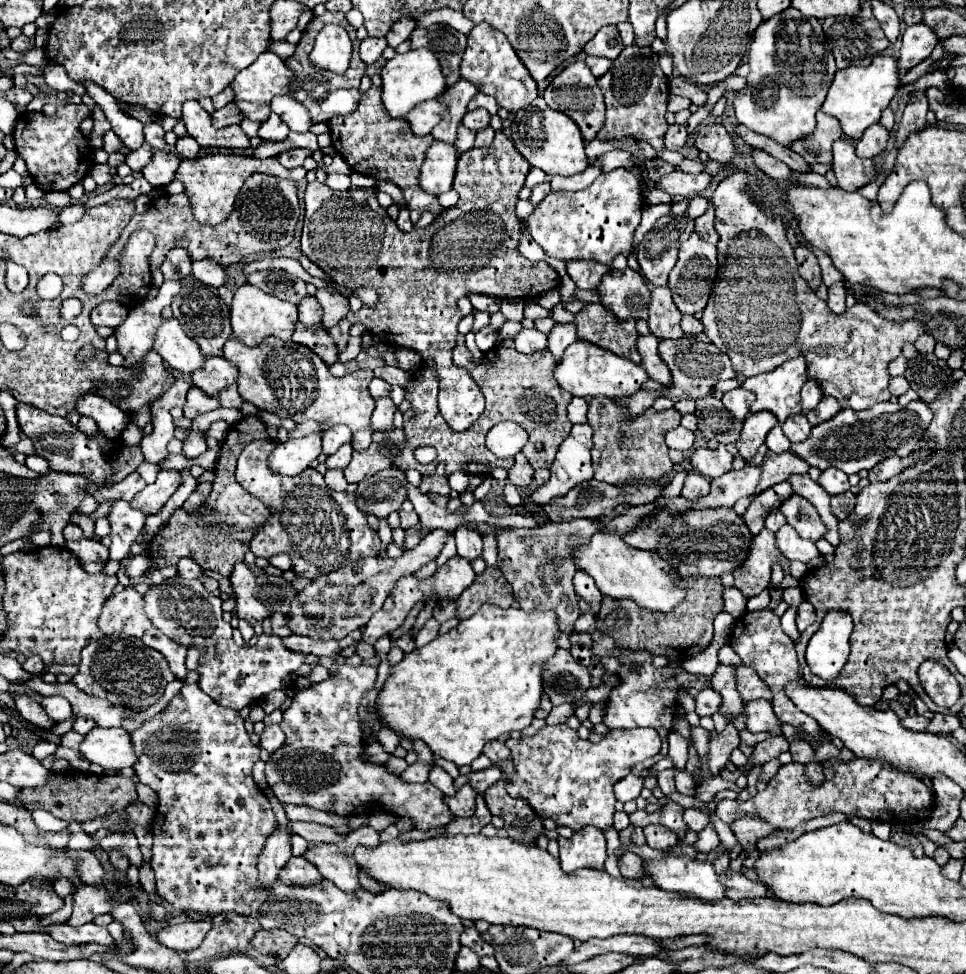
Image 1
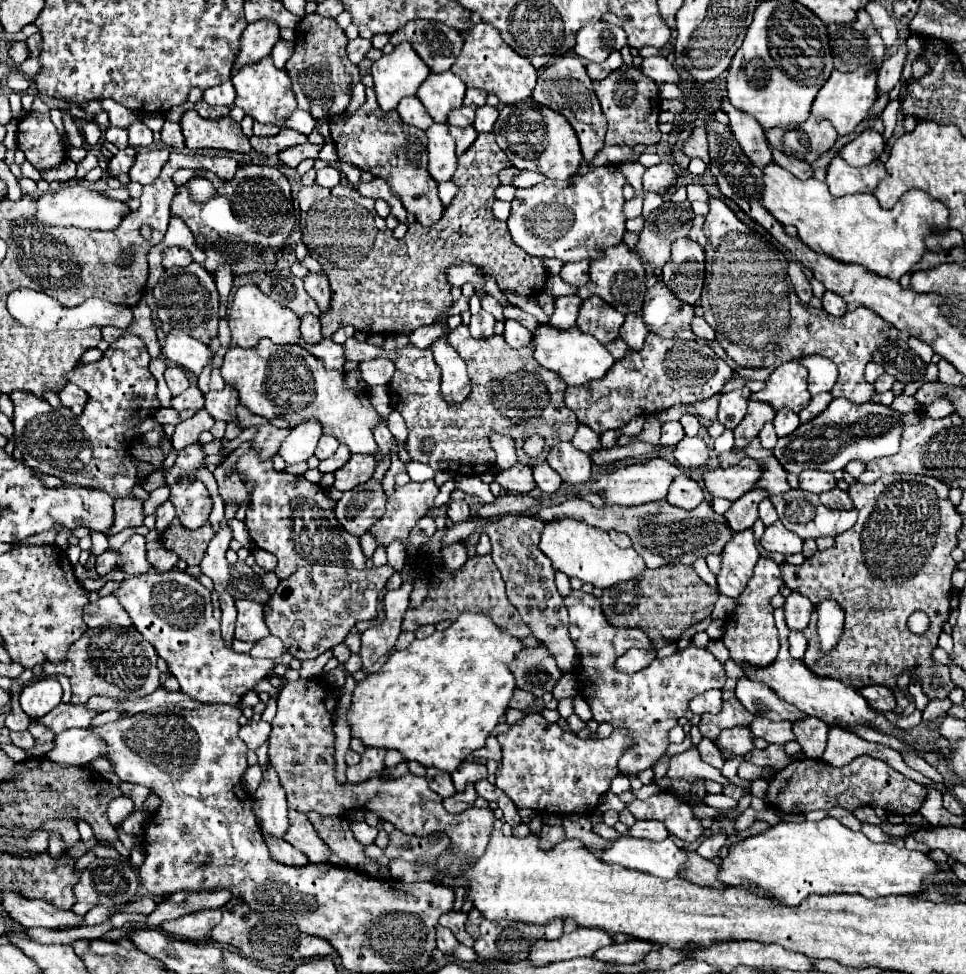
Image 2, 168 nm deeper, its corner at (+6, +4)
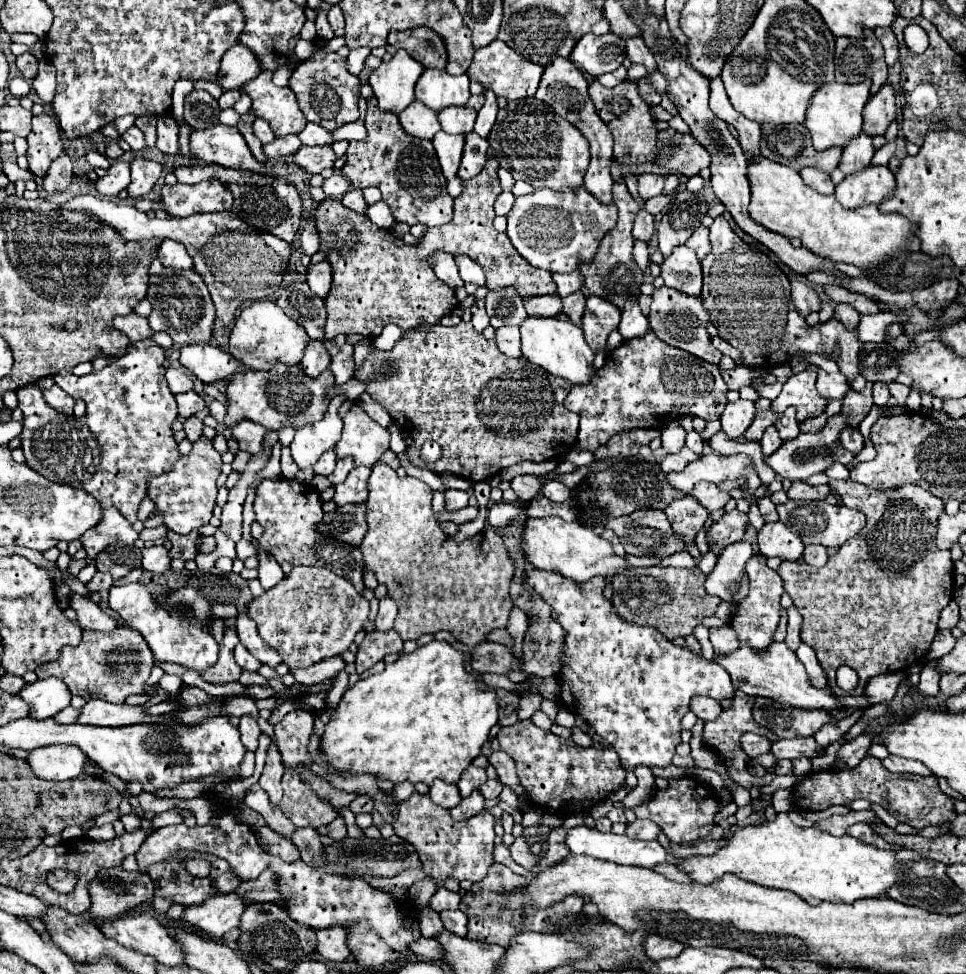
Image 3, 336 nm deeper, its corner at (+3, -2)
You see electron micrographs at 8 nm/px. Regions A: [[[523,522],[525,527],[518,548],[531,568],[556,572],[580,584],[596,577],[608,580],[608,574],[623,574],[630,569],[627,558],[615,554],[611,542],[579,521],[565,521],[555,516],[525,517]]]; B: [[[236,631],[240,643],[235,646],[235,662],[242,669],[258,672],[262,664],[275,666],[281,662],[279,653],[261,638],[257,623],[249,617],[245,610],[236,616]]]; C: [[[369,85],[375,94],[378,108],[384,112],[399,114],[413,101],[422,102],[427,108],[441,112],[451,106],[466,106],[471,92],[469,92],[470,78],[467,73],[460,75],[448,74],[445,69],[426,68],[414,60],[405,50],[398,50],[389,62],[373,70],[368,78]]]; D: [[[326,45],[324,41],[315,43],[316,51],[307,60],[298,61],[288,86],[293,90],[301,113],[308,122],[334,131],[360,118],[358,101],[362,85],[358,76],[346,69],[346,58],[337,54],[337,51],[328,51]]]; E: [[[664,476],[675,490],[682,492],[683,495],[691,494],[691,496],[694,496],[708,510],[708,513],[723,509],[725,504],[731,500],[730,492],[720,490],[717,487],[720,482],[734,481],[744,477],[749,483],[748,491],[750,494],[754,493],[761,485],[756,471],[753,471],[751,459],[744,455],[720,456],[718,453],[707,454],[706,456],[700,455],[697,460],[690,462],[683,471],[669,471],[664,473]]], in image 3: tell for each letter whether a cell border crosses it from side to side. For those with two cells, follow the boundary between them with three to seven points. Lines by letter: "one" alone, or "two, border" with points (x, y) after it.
A: one
B: two, border (239, 643), (244, 645), (262, 663)
C: two, border (425, 69), (413, 88), (415, 100)
D: one
E: two, border (716, 485), (710, 481), (703, 480), (690, 493)

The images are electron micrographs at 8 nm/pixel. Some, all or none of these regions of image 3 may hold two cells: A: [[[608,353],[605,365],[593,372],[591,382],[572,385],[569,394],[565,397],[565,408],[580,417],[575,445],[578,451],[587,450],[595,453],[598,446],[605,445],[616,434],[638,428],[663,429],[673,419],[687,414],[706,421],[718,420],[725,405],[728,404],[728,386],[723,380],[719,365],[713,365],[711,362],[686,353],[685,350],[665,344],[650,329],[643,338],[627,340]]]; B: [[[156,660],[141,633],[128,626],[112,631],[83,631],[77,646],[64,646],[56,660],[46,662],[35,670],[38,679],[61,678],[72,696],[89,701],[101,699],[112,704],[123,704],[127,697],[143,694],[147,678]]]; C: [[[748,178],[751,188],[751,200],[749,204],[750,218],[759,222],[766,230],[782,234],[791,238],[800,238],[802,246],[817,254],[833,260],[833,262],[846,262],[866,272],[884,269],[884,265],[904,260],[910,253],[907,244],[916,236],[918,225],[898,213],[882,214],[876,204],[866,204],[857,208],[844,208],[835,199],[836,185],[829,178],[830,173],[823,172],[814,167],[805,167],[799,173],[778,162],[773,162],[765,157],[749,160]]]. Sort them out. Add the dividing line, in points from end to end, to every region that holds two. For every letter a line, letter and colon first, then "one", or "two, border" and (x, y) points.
A: one
B: one
C: two, border (799, 173), (804, 183), (821, 193), (833, 195)

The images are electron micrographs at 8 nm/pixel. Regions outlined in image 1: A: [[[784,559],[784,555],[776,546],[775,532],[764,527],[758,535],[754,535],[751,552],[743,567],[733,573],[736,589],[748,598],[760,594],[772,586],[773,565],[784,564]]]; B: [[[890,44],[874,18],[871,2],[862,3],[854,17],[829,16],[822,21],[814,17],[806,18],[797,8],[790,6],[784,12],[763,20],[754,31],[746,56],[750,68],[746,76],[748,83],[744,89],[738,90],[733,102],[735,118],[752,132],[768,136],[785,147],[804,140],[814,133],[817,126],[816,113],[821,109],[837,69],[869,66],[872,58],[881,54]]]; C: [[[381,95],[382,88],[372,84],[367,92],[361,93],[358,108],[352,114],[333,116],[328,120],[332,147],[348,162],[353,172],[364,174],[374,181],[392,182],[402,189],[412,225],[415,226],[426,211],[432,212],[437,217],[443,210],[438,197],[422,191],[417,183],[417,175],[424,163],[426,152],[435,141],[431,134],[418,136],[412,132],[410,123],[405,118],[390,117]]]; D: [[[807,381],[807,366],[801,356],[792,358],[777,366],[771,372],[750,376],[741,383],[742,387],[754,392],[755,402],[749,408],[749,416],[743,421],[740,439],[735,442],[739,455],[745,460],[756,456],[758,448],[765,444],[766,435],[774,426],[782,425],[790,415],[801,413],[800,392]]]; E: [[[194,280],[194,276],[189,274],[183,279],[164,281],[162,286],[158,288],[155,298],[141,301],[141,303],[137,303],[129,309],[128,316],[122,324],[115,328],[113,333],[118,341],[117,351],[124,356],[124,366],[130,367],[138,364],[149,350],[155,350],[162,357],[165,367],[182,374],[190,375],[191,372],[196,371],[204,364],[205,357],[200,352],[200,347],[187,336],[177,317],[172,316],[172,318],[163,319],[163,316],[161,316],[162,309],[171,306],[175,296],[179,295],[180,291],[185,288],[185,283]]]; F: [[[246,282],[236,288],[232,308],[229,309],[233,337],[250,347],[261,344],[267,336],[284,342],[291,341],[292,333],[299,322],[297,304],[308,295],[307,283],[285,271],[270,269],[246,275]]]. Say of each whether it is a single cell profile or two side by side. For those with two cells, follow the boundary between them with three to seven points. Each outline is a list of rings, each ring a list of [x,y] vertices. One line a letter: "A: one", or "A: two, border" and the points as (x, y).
A: one
B: two, border (821, 21), (820, 25), (825, 35), (827, 46), (831, 51), (837, 68)
C: one
D: two, border (749, 413), (767, 410), (779, 423)
E: two, border (163, 319), (154, 329), (152, 336), (153, 349)
F: two, border (247, 283), (281, 299), (291, 301), (296, 305)

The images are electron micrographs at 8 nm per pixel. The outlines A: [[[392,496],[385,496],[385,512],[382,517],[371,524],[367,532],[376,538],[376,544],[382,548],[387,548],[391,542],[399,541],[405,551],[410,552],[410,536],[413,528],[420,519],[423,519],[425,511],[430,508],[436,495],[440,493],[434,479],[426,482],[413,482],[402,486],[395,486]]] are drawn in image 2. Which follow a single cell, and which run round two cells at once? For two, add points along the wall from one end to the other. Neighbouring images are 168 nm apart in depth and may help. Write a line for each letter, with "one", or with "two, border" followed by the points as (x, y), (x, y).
A: one

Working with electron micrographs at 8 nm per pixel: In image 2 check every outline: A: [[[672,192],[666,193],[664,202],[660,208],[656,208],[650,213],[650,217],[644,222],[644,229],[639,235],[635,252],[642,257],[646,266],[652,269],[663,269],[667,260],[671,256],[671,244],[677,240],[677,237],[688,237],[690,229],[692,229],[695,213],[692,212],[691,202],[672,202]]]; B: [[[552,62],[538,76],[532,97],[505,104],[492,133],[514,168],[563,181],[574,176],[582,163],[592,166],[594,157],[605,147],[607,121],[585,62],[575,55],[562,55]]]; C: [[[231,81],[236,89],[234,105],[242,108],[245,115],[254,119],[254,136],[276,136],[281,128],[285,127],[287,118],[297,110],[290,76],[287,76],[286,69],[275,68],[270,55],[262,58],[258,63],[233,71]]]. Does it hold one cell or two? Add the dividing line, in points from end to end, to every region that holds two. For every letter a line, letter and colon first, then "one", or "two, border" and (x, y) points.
A: one
B: two, border (531, 98), (556, 111), (570, 125), (577, 137), (583, 162)
C: two, border (254, 121), (271, 123), (280, 129)

